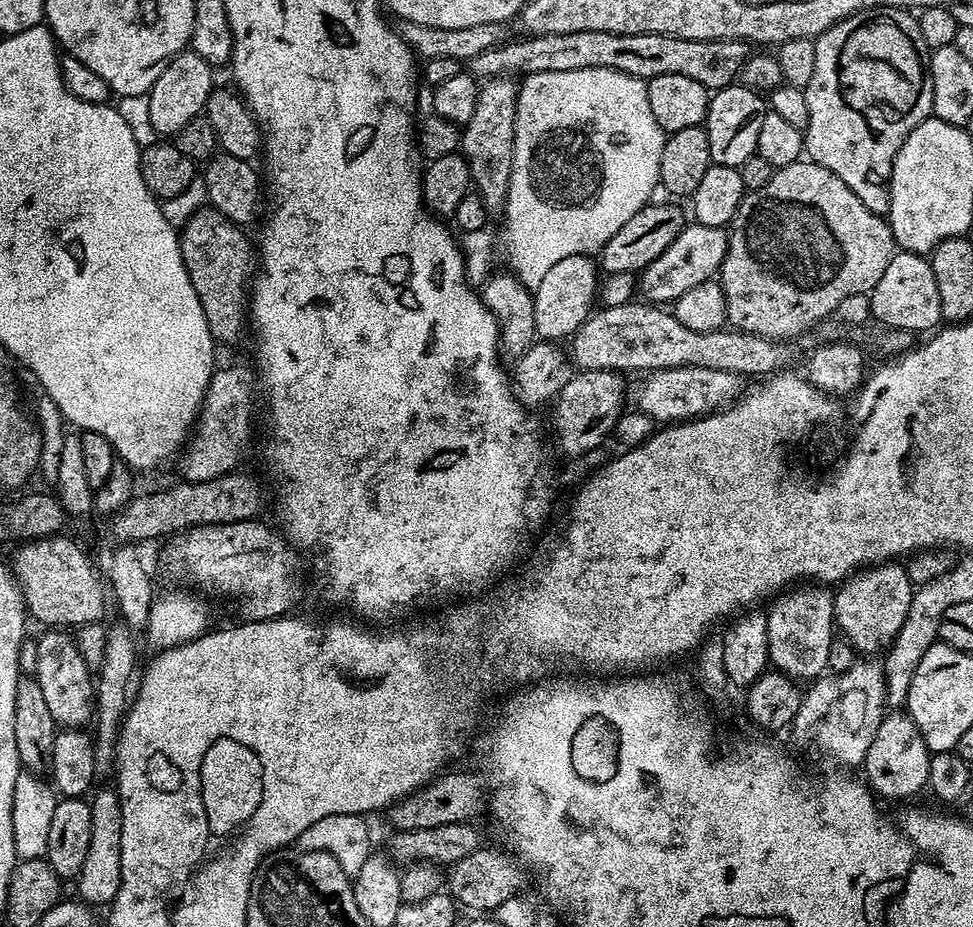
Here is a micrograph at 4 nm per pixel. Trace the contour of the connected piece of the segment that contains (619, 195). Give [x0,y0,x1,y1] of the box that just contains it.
[502,68,666,290]

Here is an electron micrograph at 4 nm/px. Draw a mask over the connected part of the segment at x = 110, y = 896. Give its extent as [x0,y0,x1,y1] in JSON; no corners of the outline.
[74,786,124,906]

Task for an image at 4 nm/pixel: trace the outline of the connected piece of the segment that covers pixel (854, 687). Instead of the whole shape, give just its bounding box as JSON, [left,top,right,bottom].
[794,659,887,765]

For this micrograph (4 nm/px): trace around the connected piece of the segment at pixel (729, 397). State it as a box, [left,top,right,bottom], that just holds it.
[631,366,742,425]

